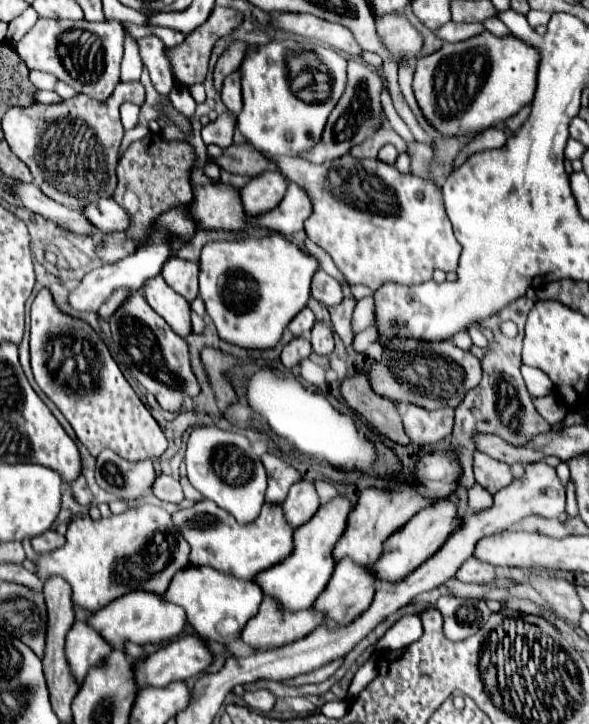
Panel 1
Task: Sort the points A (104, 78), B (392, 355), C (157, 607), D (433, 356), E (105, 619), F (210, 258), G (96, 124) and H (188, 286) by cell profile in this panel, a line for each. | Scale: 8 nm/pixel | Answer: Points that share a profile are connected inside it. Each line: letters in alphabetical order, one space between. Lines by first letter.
A
B D
C E
F
G
H

